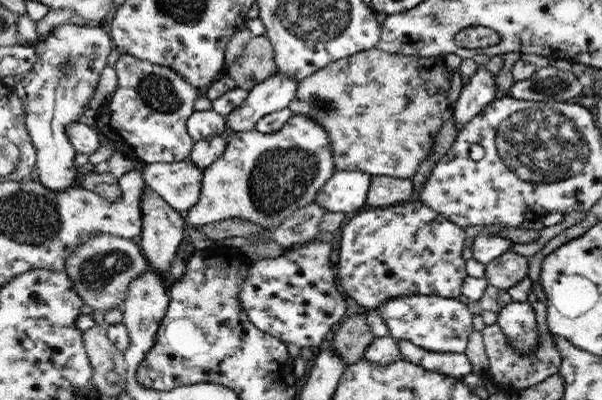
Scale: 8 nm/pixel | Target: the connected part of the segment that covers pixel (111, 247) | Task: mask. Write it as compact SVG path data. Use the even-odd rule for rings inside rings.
M99 233L91 235L91 238L86 240L85 244L79 244L78 248L72 248L64 270L74 280L74 290L83 298L84 304L104 313L111 308L121 309L131 280L150 268L136 241Z

